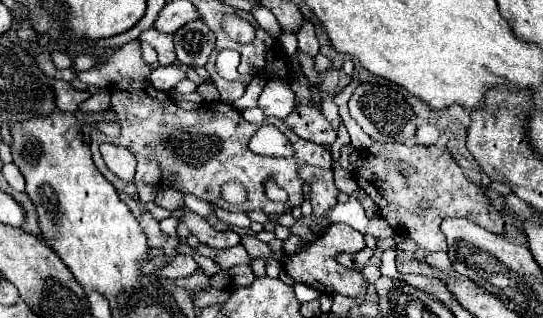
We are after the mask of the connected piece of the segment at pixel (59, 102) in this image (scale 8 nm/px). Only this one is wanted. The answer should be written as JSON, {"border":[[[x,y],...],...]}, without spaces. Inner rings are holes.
{"border":[[[54,80],[54,92],[56,92],[56,106],[62,112],[76,112],[78,104],[90,98],[88,92],[78,92],[70,86],[70,82],[64,80]]]}

